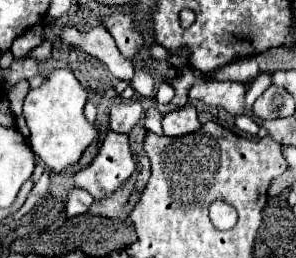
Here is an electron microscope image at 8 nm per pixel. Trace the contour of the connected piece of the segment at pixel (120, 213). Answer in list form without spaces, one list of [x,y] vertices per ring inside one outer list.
[[[147,159],[147,171],[143,173],[143,169],[139,167],[137,173],[127,179],[127,183],[123,183],[123,187],[119,187],[119,191],[93,201],[93,205],[89,207],[91,215],[99,215],[99,217],[109,217],[109,219],[125,219],[127,213],[133,209],[133,205],[139,201],[139,193],[143,189],[143,185],[147,183],[149,177],[149,159]]]

